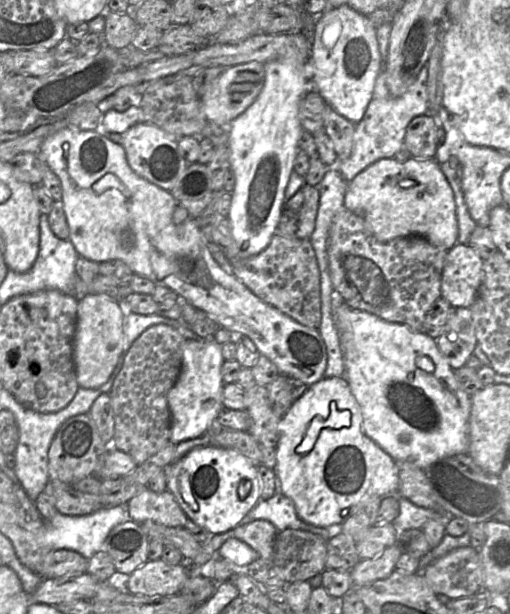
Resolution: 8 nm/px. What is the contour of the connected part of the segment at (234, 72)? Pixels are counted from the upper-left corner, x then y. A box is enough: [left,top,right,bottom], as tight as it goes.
[201,61,265,126]

